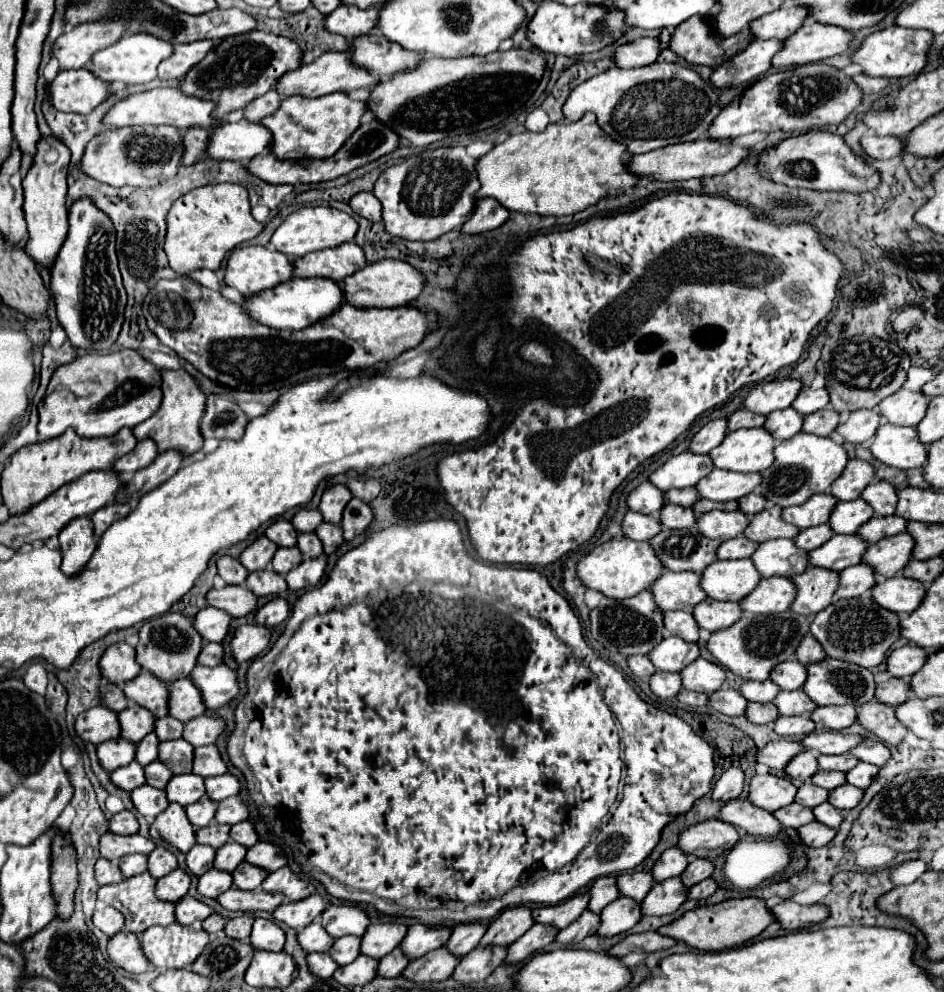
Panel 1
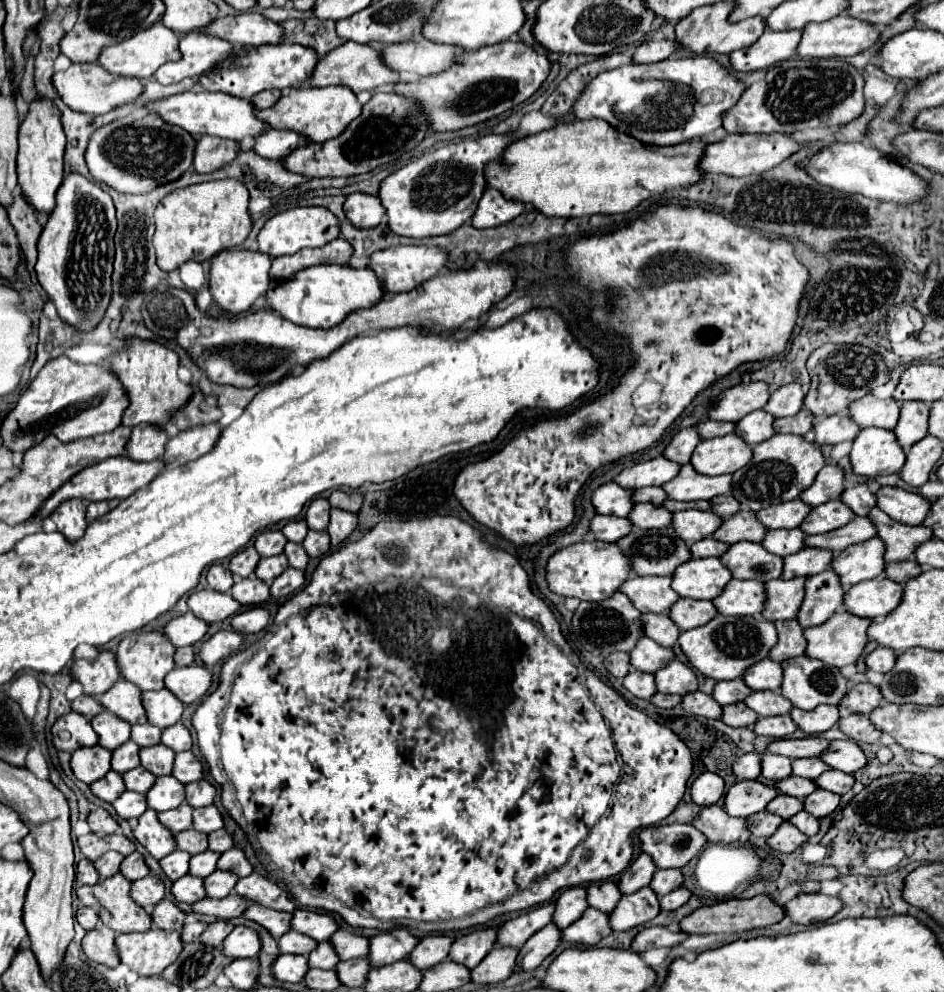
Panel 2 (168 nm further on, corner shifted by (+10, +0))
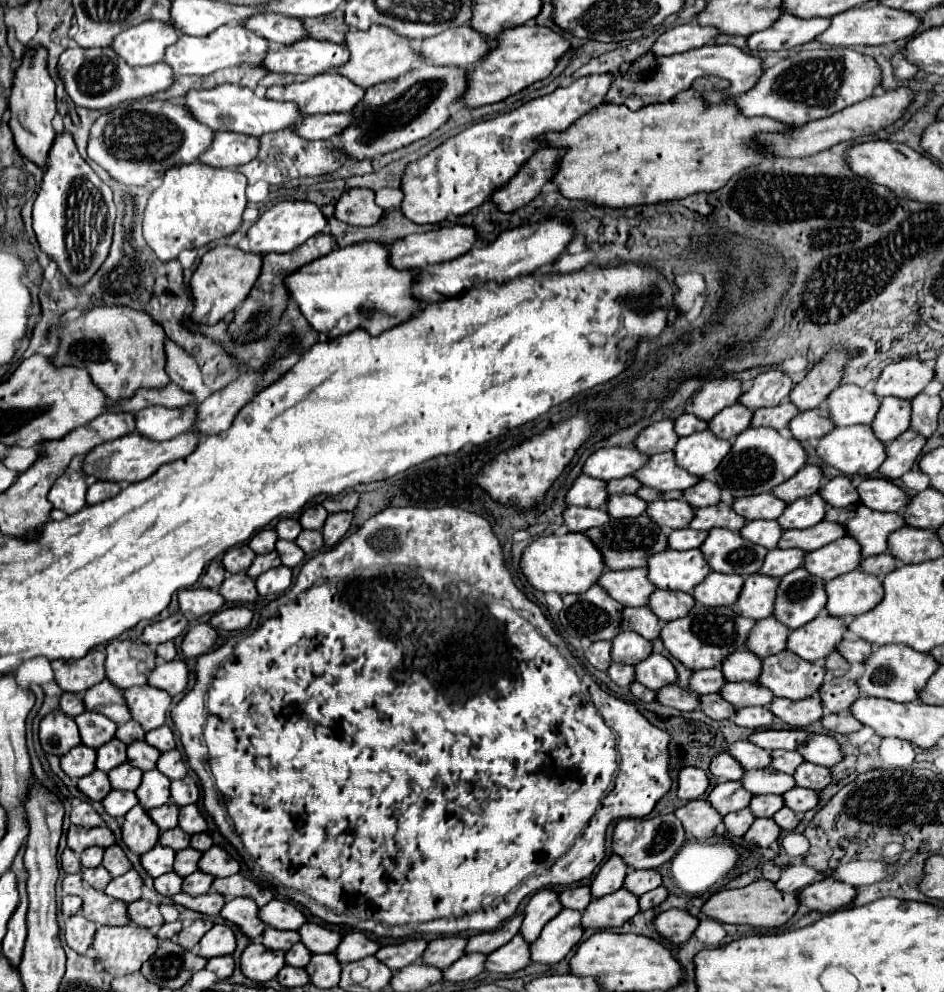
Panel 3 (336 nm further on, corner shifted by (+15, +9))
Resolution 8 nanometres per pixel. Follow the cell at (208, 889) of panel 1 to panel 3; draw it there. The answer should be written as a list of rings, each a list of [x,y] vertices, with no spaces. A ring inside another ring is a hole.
[[[167,872],[165,876],[159,876],[155,880],[155,890],[163,896],[173,896],[181,890],[181,884],[183,884],[183,880],[175,872]]]

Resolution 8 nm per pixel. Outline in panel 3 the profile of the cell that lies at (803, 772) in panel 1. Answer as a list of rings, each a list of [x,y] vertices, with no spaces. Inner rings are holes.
[[[741,740],[741,742],[733,742],[729,744],[727,750],[733,758],[737,758],[737,762],[741,764],[743,770],[755,770],[755,768],[767,768],[771,764],[771,754],[755,744],[751,744],[749,740]]]

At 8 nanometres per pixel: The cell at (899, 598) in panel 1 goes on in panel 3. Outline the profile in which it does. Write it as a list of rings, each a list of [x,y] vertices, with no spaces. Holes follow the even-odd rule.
[[[861,570],[829,580],[825,584],[825,592],[827,592],[825,610],[829,612],[829,616],[835,618],[859,616],[863,612],[869,612],[883,598],[881,580]]]

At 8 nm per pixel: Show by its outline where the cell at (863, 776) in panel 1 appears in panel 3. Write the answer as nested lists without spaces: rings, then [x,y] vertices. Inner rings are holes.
[[[803,762],[795,770],[793,778],[795,778],[795,786],[821,792],[825,786],[831,784],[831,770],[829,768],[823,768],[823,766],[815,766],[815,764]]]

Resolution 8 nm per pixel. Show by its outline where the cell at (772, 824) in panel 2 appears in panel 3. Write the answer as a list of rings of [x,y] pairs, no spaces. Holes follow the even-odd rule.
[[[739,810],[739,812],[723,816],[723,824],[731,836],[743,836],[749,830],[749,826],[753,824],[753,820],[755,818],[749,810]]]

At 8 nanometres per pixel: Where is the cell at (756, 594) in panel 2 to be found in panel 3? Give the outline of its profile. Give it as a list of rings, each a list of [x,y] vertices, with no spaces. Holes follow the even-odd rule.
[[[709,572],[705,582],[695,586],[693,598],[705,606],[731,606],[739,598],[741,586],[743,578],[737,578],[737,574]]]

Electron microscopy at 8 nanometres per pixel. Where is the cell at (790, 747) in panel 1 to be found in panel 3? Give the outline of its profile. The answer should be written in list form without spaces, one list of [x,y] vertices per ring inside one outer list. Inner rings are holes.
[[[723,752],[723,754],[719,754],[719,756],[713,758],[713,762],[709,766],[709,772],[717,780],[739,780],[743,776],[743,768],[727,752]]]

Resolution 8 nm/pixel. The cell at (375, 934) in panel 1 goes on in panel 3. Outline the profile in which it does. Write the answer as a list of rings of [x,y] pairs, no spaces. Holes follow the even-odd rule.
[[[307,922],[305,926],[301,926],[301,942],[307,946],[307,950],[311,954],[329,954],[335,952],[341,936],[333,930],[327,930],[319,924]]]

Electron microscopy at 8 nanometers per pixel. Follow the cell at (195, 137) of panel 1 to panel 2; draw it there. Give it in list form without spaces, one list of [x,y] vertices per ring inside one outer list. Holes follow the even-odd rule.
[[[202,135],[196,139],[192,167],[196,173],[212,173],[222,165],[230,163],[238,155],[238,151],[240,151],[238,141]]]

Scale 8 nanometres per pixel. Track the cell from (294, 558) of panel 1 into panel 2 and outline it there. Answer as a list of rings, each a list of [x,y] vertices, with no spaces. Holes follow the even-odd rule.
[[[274,555],[274,557],[262,557],[258,567],[256,567],[256,575],[258,579],[264,579],[266,583],[274,581],[284,569],[288,567],[288,559],[286,555]]]

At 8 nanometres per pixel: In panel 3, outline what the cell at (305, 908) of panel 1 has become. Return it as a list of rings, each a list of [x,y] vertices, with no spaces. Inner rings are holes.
[[[235,898],[227,900],[221,908],[221,916],[235,924],[251,942],[261,942],[261,932],[265,930],[265,924],[257,918],[257,904],[251,898]]]

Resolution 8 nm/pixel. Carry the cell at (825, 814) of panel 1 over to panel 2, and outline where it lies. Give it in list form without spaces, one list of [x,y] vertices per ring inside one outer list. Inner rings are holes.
[[[808,811],[796,813],[794,817],[790,817],[790,821],[792,821],[802,833],[806,833],[808,837],[812,837],[812,835],[816,835],[816,833],[820,831],[820,819],[814,817],[814,815],[810,815]]]

